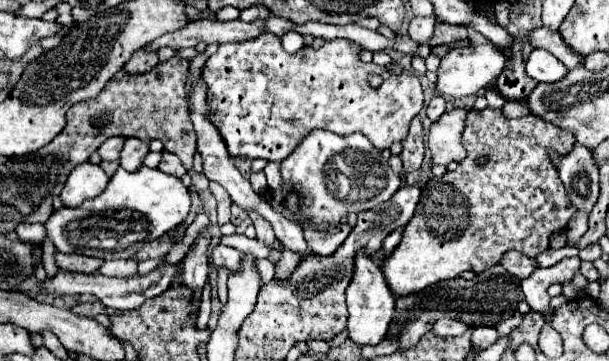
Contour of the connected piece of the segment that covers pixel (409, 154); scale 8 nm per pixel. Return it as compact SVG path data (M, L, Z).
M415 116L411 122L409 136L403 140L403 152L399 154L403 162L403 172L419 170L425 156L425 134L423 134L423 122L421 116Z

